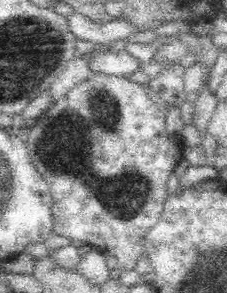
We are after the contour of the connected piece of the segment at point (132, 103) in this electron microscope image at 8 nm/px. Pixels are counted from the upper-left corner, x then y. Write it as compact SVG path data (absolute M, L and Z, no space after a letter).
M93 70L88 78L83 79L82 82L67 90L62 98L52 101L52 104L44 110L42 116L36 119L36 124L27 129L28 139L26 146L30 150L31 162L34 168L38 169L42 174L51 191L54 216L53 233L60 234L60 236L70 240L83 241L84 244L91 245L104 254L115 256L121 270L134 269L138 258L145 252L143 241L146 232L155 222L158 222L163 214L165 200L168 196L169 176L172 172L180 173L186 165L184 162L186 140L182 137L181 131L176 132L176 134L168 134L166 131L166 116L168 116L170 106L171 103L166 102L149 86L133 82L128 76L108 74L102 70Z

